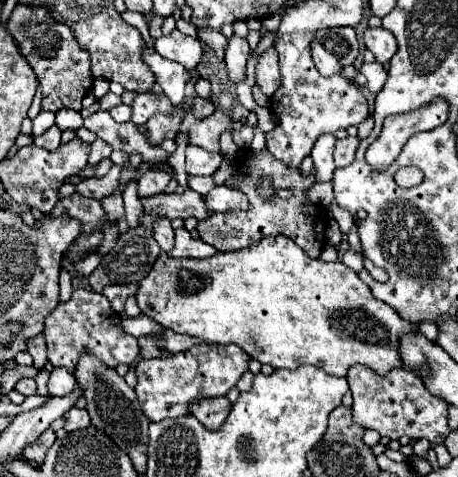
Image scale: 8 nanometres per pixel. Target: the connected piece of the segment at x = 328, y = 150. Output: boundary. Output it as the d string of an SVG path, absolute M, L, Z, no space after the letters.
M325 133L313 145L311 157L313 157L313 163L315 163L315 171L317 171L315 173L317 175L317 181L331 181L333 179L333 171L337 169L335 167L335 161L333 161L335 141L337 141L335 135Z

